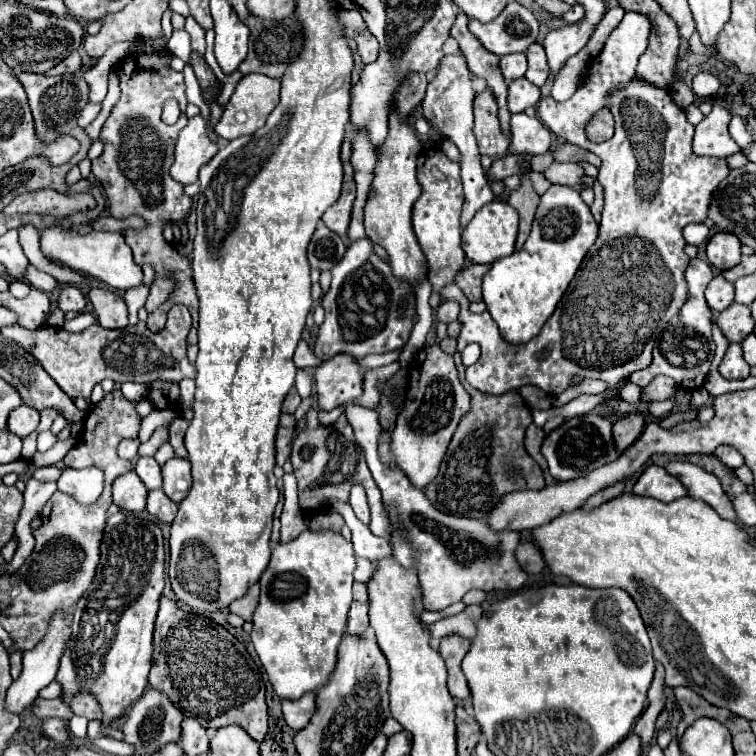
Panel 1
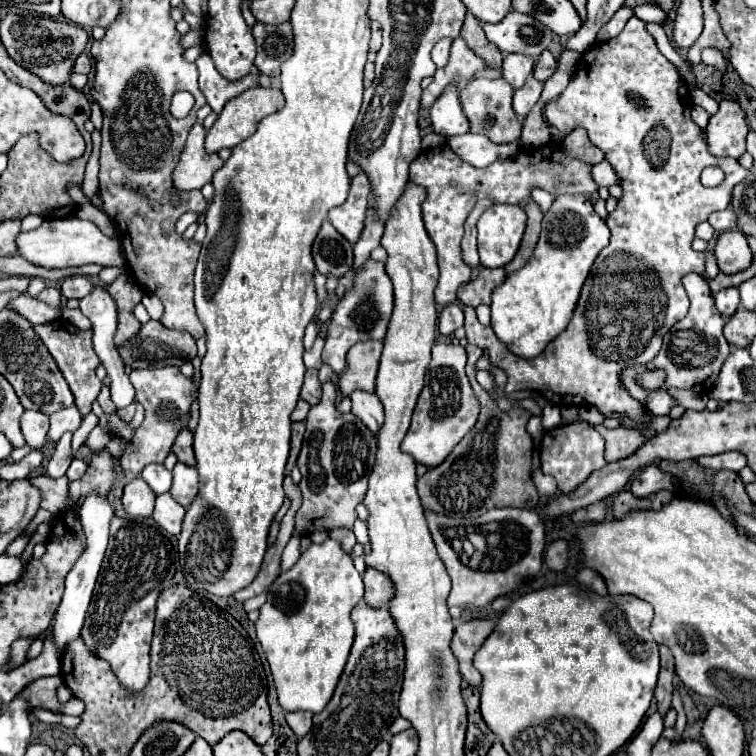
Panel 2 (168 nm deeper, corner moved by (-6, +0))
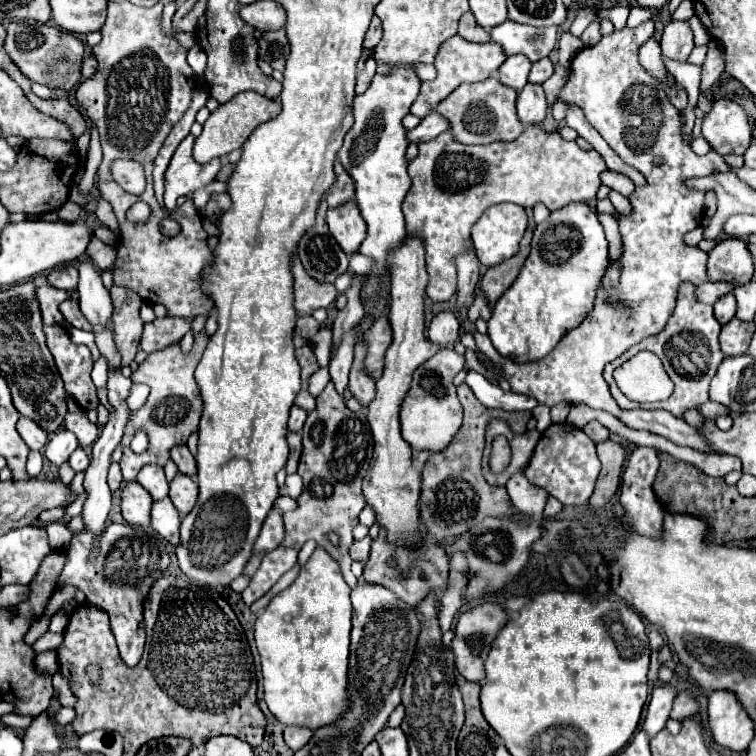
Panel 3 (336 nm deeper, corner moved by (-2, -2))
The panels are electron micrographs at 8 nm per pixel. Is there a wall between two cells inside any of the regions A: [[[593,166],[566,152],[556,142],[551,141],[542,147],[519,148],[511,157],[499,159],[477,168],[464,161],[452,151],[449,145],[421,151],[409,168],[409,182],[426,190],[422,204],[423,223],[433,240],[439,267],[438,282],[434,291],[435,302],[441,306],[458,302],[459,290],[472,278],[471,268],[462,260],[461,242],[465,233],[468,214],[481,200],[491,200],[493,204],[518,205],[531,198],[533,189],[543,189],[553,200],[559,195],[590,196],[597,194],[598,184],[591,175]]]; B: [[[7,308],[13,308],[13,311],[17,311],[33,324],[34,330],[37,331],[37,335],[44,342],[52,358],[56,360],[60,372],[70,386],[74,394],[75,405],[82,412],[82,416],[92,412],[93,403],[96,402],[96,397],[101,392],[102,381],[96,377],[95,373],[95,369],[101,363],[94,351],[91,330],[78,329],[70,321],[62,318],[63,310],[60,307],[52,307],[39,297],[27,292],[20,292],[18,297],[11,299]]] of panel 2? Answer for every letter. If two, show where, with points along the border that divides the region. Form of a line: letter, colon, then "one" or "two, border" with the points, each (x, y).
A: one
B: two, border (61, 317), (49, 322), (38, 323), (34, 326)

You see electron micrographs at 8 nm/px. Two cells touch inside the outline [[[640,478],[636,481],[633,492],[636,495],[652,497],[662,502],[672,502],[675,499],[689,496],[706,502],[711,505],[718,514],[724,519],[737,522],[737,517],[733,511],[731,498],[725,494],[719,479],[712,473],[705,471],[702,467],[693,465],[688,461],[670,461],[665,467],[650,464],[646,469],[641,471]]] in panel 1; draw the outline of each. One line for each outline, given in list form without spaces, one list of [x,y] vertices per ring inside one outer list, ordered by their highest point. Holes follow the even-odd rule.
[[[683,459],[666,463],[664,470],[678,478],[689,497],[706,502],[724,519],[737,522],[731,498],[725,494],[719,479],[712,472]]]
[[[650,464],[641,472],[633,488],[636,495],[652,497],[662,502],[672,502],[688,495],[678,478],[658,465]]]

